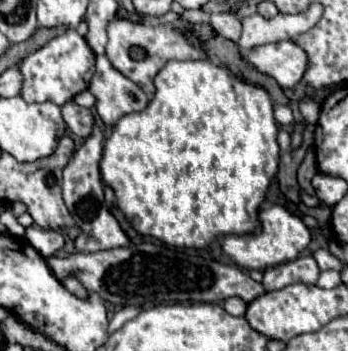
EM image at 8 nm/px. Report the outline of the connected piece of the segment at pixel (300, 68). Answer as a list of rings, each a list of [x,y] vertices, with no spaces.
[[[294,41],[256,45],[244,55],[258,71],[274,77],[280,87],[294,87],[308,69],[306,51]]]

